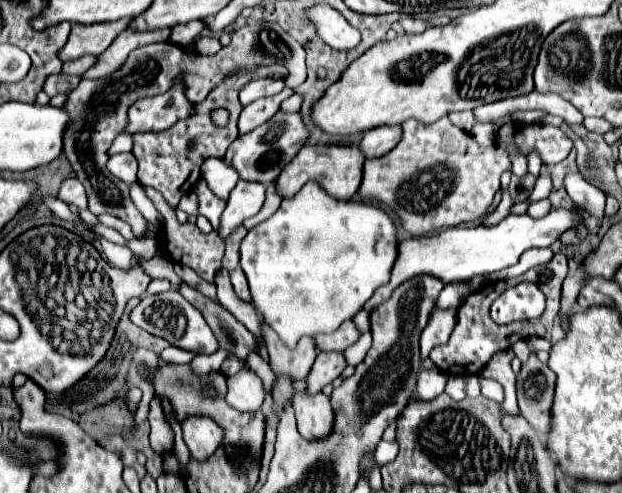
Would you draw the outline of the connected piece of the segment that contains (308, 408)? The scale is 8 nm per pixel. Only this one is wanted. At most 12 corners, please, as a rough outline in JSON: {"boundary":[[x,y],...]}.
{"boundary":[[292,380],[298,432],[306,440],[328,436],[334,422],[330,398],[308,394]]}

